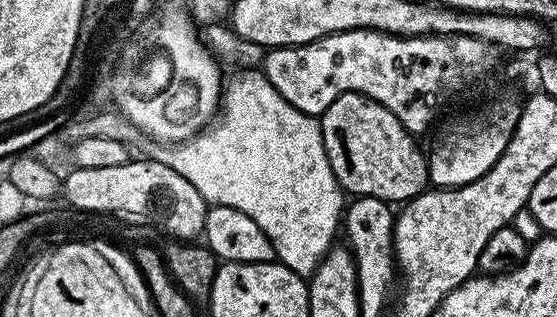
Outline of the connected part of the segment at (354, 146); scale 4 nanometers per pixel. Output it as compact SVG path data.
M341 94L320 115L319 121L323 132L323 148L327 152L331 172L346 195L404 204L425 193L430 185L426 151L417 147L418 139L407 128L403 128L401 121L383 104L371 100L366 94Z

